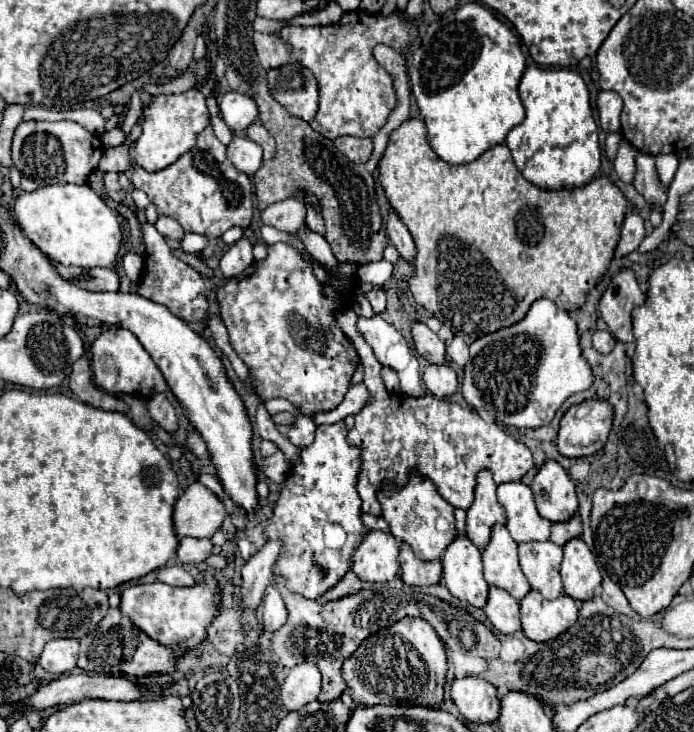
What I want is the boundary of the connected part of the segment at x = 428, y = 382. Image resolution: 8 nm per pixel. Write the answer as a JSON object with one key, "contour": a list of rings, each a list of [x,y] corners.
{"contour":[[[445,364],[427,366],[423,372],[423,382],[425,382],[425,388],[437,398],[447,398],[457,390],[457,374],[451,366],[445,366]]]}

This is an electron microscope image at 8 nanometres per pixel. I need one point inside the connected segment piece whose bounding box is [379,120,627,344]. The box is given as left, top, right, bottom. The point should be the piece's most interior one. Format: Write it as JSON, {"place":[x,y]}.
{"place":[488,246]}

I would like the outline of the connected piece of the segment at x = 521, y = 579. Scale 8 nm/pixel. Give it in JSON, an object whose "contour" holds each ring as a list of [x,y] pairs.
{"contour":[[[501,524],[493,528],[491,542],[483,550],[483,566],[489,586],[507,590],[515,600],[523,600],[529,594],[529,582],[517,562],[517,544]]]}

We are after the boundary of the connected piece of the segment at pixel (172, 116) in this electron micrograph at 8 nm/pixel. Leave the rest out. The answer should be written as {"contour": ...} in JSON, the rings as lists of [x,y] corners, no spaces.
{"contour":[[[191,88],[181,94],[151,96],[151,102],[141,110],[139,124],[143,132],[133,146],[133,160],[147,172],[163,170],[169,164],[173,164],[179,156],[189,152],[195,146],[197,134],[209,124],[209,110],[205,104],[205,96],[197,88]]]}

